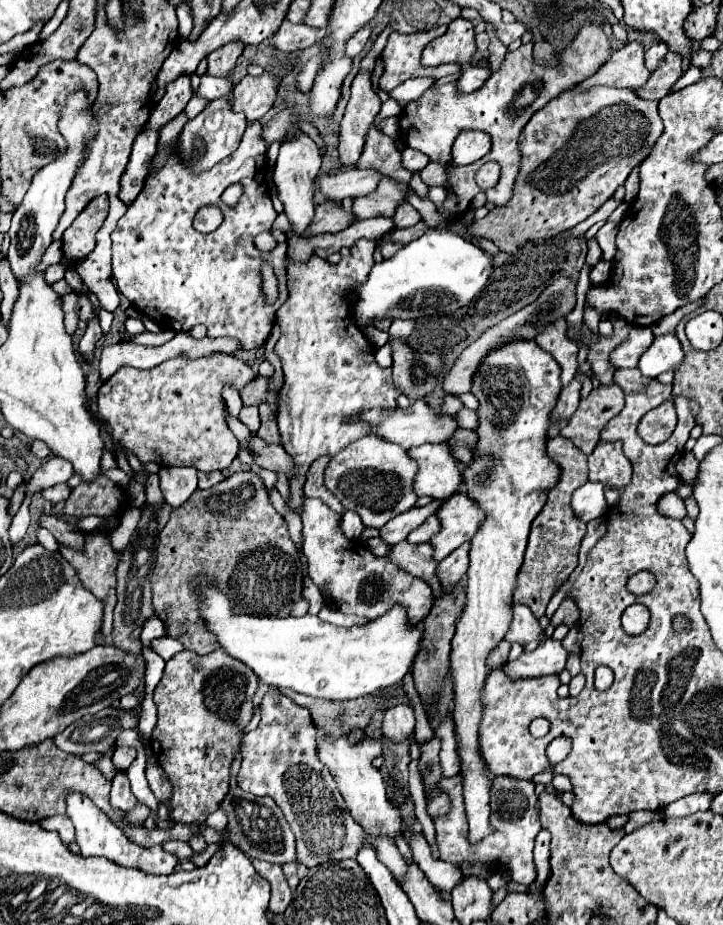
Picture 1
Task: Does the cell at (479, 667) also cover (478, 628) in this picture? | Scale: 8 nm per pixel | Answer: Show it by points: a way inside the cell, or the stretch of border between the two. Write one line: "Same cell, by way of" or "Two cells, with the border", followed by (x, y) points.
Same cell, by way of (478, 648)

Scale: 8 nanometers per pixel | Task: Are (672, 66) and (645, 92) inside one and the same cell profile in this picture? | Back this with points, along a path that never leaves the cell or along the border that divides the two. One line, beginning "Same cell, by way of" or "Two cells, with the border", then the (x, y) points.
Same cell, by way of (656, 76)

